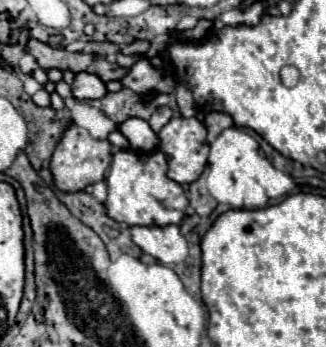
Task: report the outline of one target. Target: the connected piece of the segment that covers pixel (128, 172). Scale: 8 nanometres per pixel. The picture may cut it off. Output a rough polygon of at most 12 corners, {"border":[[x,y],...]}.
{"border":[[162,150],[114,152],[108,216],[128,226],[180,224],[184,188]]}

